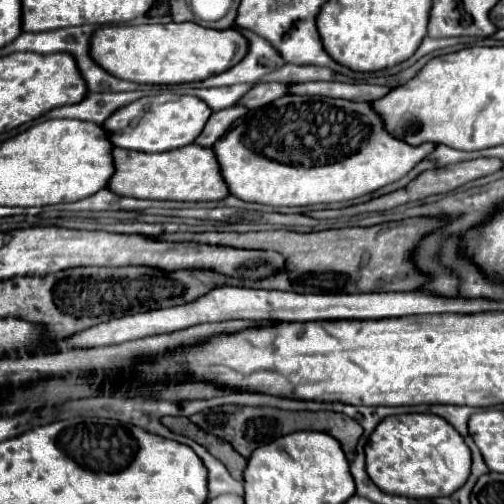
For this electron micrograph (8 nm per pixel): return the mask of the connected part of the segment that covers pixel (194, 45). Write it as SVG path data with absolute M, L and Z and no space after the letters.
M196 23L166 25L106 25L92 33L92 59L110 75L146 83L172 85L202 81L236 65L248 51L248 41L236 29L206 29Z

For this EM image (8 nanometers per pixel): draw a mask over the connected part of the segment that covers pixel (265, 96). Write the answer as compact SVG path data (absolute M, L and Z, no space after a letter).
M256 83L246 95L240 97L238 105L246 107L246 109L258 109L264 107L268 103L272 103L274 99L286 95L286 85L282 83Z

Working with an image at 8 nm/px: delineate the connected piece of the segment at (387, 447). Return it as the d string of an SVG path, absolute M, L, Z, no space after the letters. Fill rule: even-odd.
M410 413L386 417L372 431L366 445L366 471L386 493L402 497L452 495L470 475L470 449L464 439L432 413Z

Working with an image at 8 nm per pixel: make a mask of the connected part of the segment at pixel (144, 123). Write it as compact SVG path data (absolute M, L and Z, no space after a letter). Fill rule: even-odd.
M160 93L156 97L142 97L128 107L120 107L120 111L116 111L116 115L110 115L102 123L102 127L104 131L108 131L108 139L114 147L144 153L162 153L192 143L204 129L204 123L210 115L210 107L198 97Z

